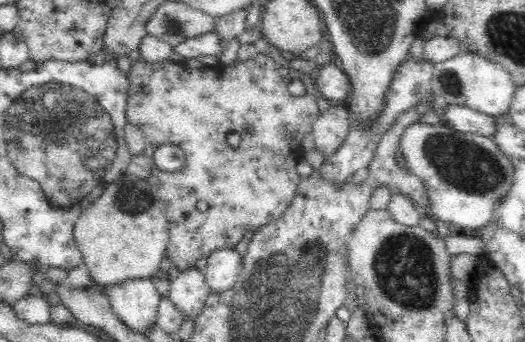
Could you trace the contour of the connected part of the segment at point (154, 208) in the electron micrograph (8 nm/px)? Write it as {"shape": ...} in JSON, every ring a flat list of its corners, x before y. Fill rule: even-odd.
{"shape":[[130,173,105,185,98,199,80,215,73,236,82,252,91,285,103,289,129,279,151,279,160,270,169,242,169,226,149,182]]}

